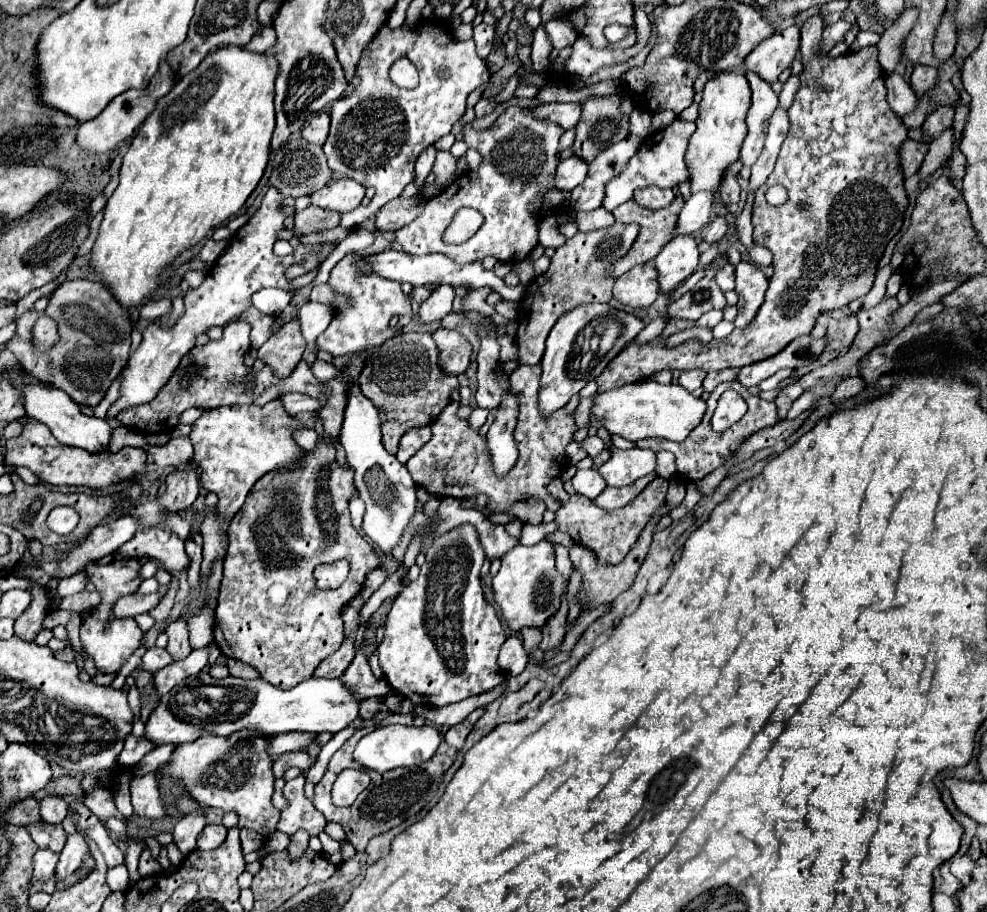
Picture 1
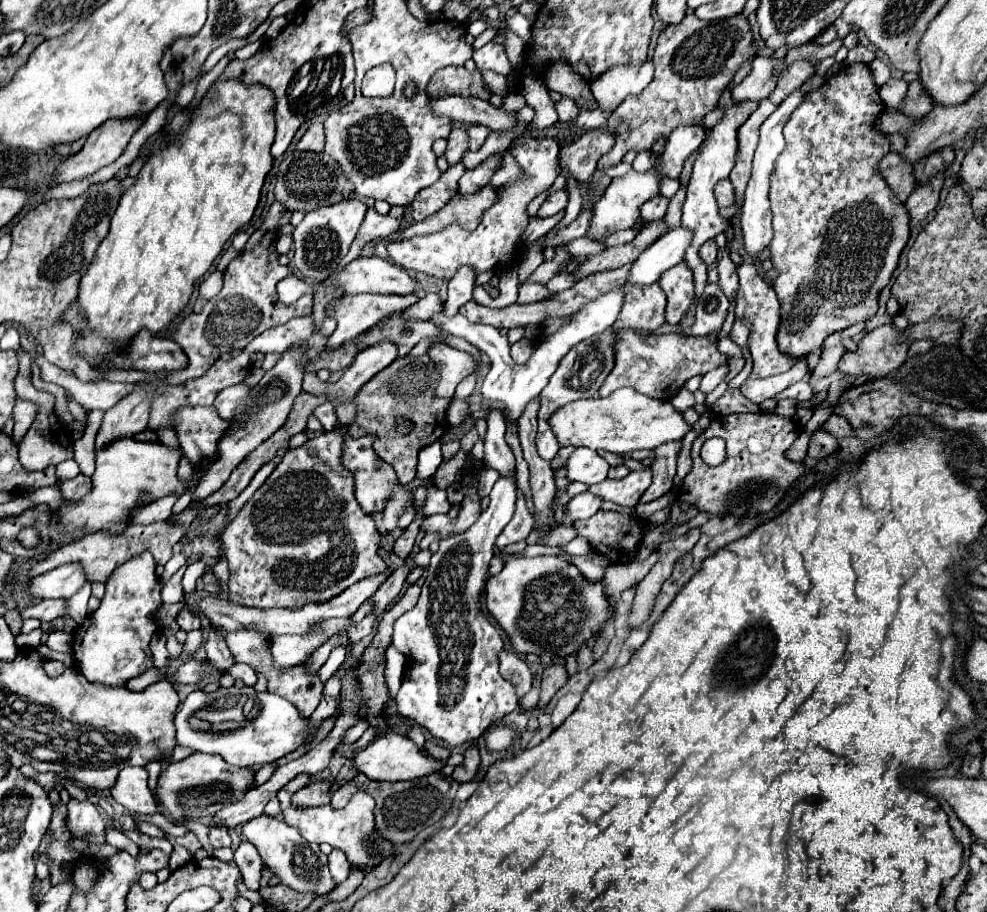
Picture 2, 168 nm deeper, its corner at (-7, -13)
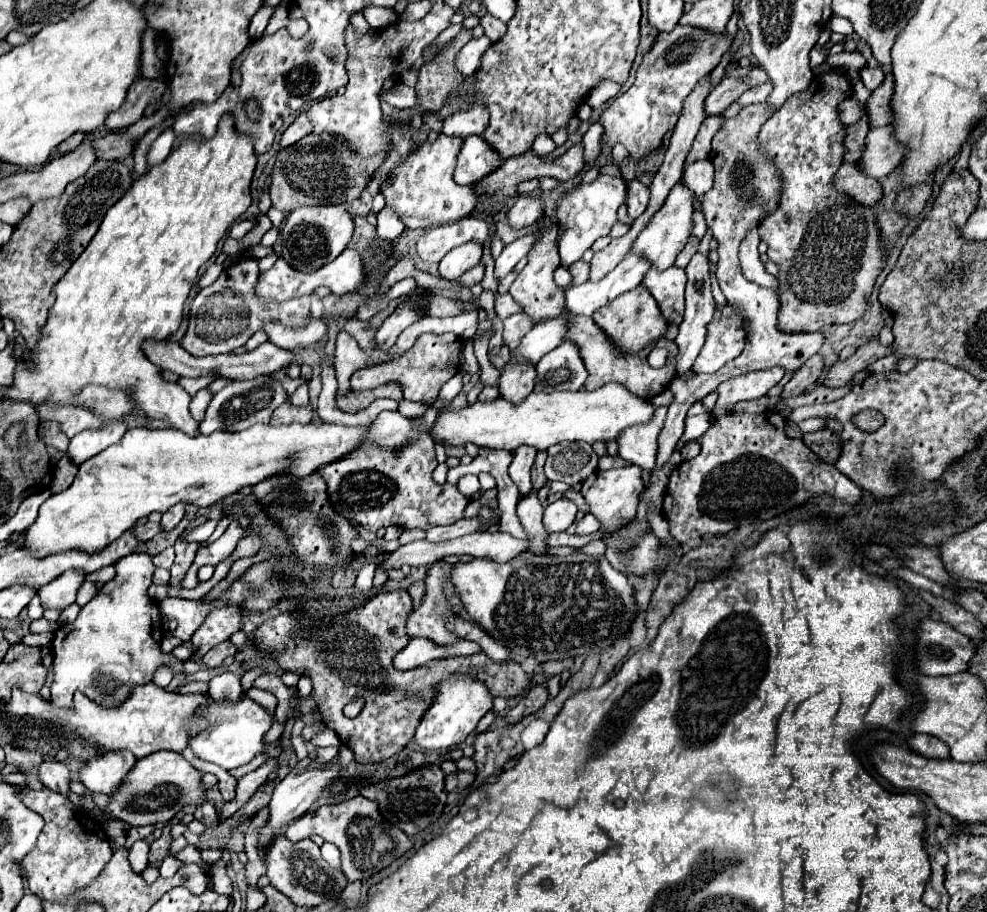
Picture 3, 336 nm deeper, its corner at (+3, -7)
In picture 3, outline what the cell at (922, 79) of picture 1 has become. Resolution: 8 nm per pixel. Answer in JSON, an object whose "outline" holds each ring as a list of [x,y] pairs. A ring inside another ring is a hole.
{"outline":[[[886,73],[884,83],[878,87],[878,91],[874,91],[870,95],[870,99],[866,103],[872,127],[888,125],[894,119],[894,113],[892,113],[892,107],[890,107],[892,95],[894,95],[894,77],[892,77],[892,73]]]}

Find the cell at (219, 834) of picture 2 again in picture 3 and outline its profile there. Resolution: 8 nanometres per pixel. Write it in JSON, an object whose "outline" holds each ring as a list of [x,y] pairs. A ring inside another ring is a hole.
{"outline":[[[204,801],[202,805],[198,805],[196,811],[194,811],[194,817],[198,821],[202,821],[208,829],[218,827],[218,813],[216,813],[216,809],[214,809],[214,805],[210,801]]]}

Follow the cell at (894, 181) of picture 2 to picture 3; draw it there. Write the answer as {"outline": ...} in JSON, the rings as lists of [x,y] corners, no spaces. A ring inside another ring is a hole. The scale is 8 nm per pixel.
{"outline":[[[858,161],[844,163],[836,177],[834,185],[838,191],[850,195],[862,205],[876,205],[878,199],[882,199],[882,185],[876,179],[870,179],[870,175],[862,175],[862,167],[858,167]]]}

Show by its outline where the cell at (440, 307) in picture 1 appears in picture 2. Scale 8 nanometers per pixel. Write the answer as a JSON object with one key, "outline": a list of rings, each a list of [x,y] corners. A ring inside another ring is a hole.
{"outline":[[[464,265],[456,271],[456,275],[448,281],[448,299],[446,299],[444,315],[454,317],[458,313],[460,305],[464,305],[466,301],[472,299],[474,281],[476,281],[476,273],[472,267]]]}

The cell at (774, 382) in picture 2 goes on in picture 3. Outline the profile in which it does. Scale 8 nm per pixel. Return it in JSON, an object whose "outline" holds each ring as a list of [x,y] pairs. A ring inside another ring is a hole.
{"outline":[[[772,367],[772,369],[766,369],[766,371],[754,371],[754,373],[746,373],[746,375],[724,381],[716,389],[720,397],[718,397],[712,413],[724,415],[724,413],[732,411],[732,407],[738,401],[764,397],[768,393],[768,389],[774,387],[782,377],[784,377],[782,367]]]}

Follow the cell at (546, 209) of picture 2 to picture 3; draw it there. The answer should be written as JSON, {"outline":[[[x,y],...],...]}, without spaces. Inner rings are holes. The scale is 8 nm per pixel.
{"outline":[[[522,195],[516,199],[516,203],[508,209],[508,221],[512,227],[520,229],[526,225],[532,225],[544,215],[544,199],[542,197],[532,197],[532,195]]]}

